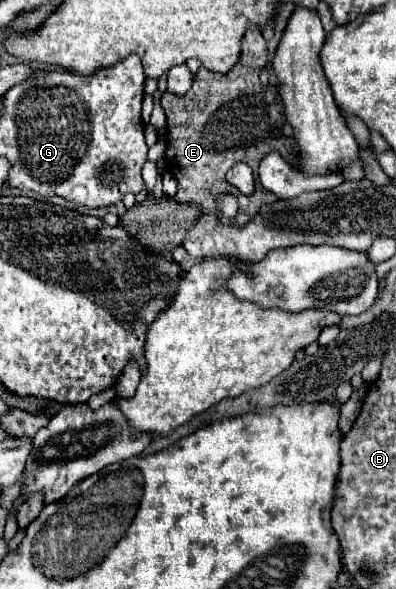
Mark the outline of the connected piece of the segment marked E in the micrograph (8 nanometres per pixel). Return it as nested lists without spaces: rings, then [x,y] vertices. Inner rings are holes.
[[[251,28],[247,30],[247,34],[243,36],[243,52],[239,62],[229,70],[229,74],[215,74],[209,72],[205,68],[199,70],[197,80],[193,82],[191,90],[185,96],[177,96],[171,92],[165,92],[161,98],[161,104],[165,108],[167,114],[167,152],[165,152],[165,168],[175,176],[177,180],[177,194],[175,200],[183,202],[183,204],[197,204],[203,208],[203,212],[211,212],[217,210],[217,198],[223,194],[235,194],[237,202],[239,202],[239,220],[235,220],[235,224],[239,226],[241,222],[249,222],[249,218],[255,214],[255,210],[259,210],[261,204],[275,200],[269,192],[265,192],[265,188],[259,184],[257,180],[257,168],[259,162],[263,160],[263,156],[267,156],[269,152],[279,152],[285,160],[295,162],[297,152],[293,150],[291,144],[291,136],[283,136],[283,130],[287,126],[285,122],[285,108],[283,102],[279,102],[279,90],[277,86],[263,86],[259,80],[259,72],[261,68],[267,64],[267,44],[265,38],[261,36],[259,28]],[[237,162],[245,162],[253,168],[255,174],[255,192],[253,196],[243,196],[237,188],[233,188],[227,180],[225,180],[225,172],[237,164]]]

